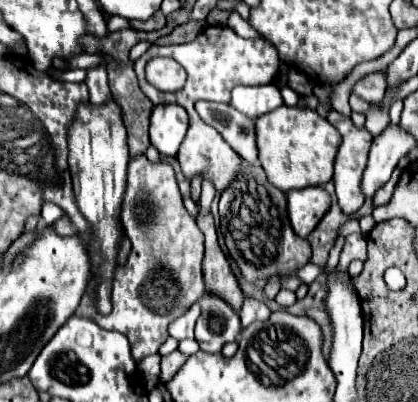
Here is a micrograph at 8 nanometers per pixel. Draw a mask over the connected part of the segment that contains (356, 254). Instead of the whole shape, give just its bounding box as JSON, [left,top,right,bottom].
[340,234,366,266]

